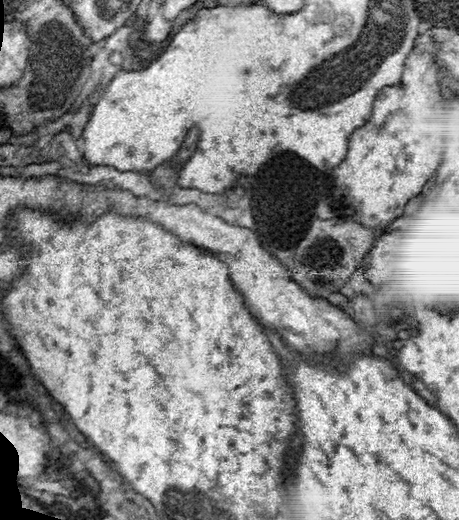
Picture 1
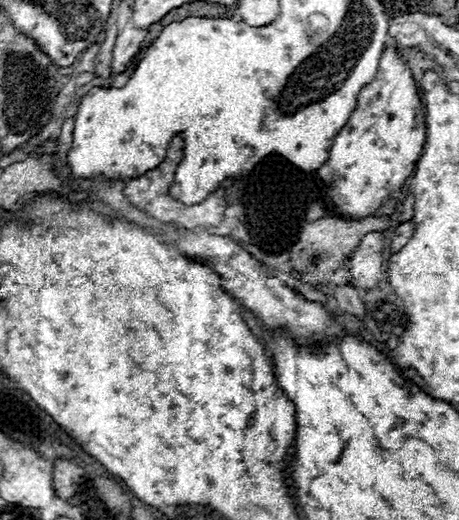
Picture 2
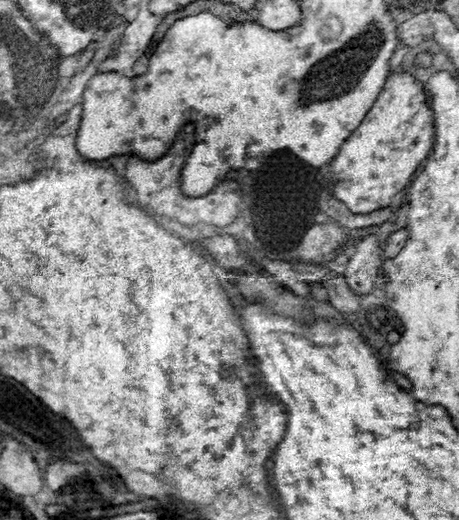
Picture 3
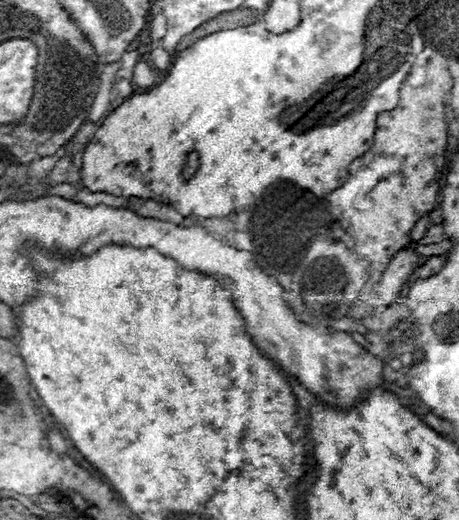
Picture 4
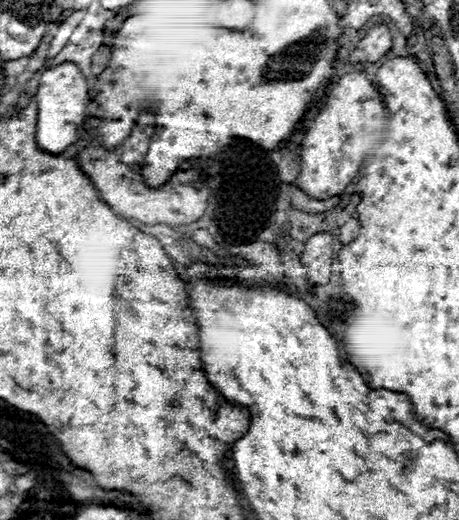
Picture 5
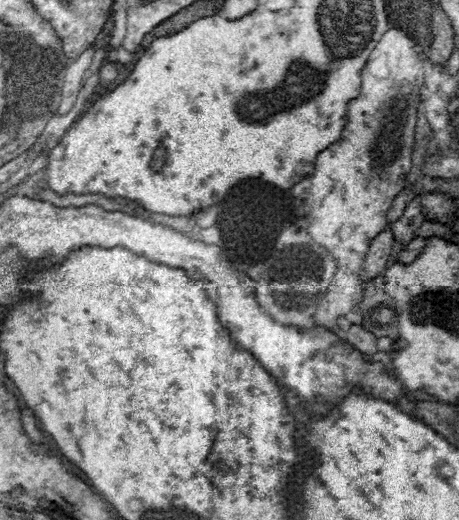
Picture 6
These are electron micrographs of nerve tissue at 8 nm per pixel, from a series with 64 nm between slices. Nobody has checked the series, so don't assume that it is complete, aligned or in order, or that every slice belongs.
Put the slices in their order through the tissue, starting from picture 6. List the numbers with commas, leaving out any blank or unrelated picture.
6, 4, 1, 2, 3, 5

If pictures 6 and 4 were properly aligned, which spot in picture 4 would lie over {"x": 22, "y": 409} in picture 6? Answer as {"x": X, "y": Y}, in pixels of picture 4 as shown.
{"x": 46, "y": 409}

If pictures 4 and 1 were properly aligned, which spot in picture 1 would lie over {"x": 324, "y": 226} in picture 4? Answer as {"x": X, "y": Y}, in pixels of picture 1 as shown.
{"x": 323, "y": 203}

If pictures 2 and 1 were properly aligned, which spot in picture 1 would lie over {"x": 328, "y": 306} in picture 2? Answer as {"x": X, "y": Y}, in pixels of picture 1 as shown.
{"x": 333, "y": 304}

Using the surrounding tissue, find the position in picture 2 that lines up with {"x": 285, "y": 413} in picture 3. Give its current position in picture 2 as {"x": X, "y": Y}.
{"x": 291, "y": 414}

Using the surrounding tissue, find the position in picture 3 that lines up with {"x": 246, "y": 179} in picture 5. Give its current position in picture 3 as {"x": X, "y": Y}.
{"x": 287, "y": 187}

